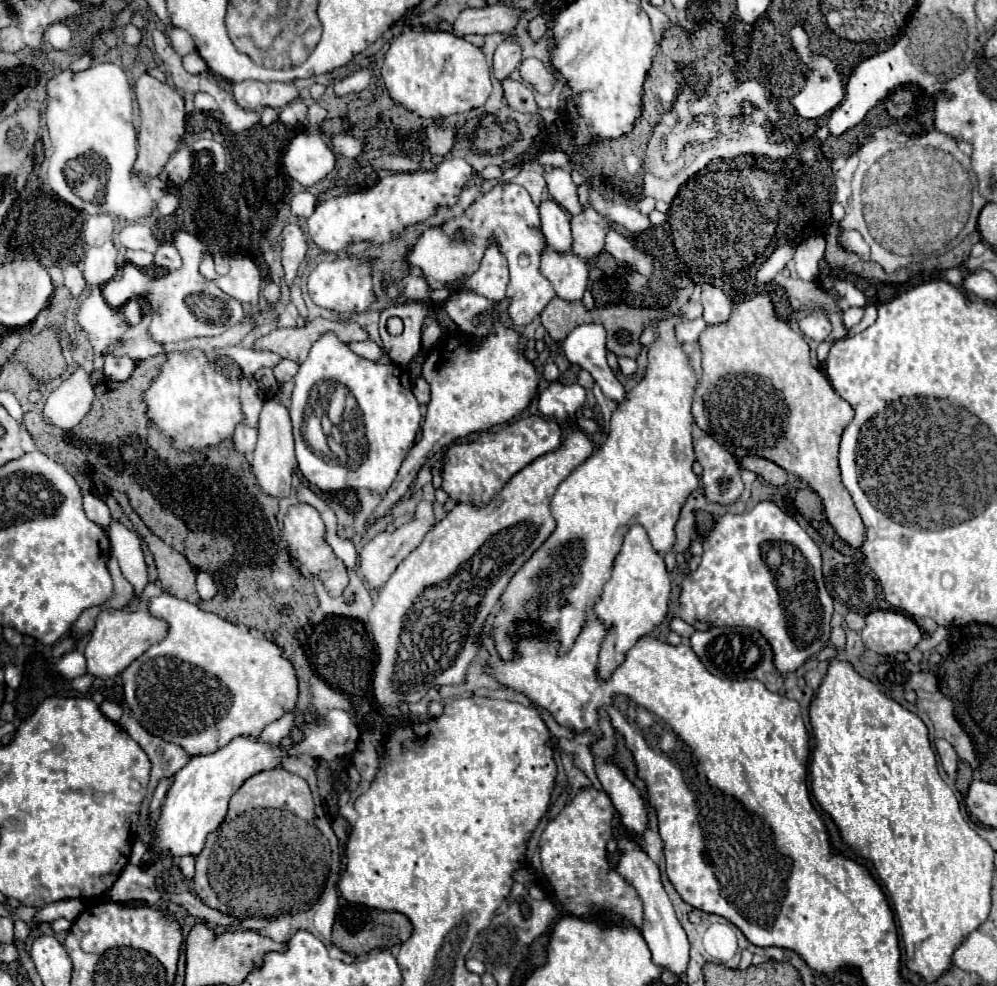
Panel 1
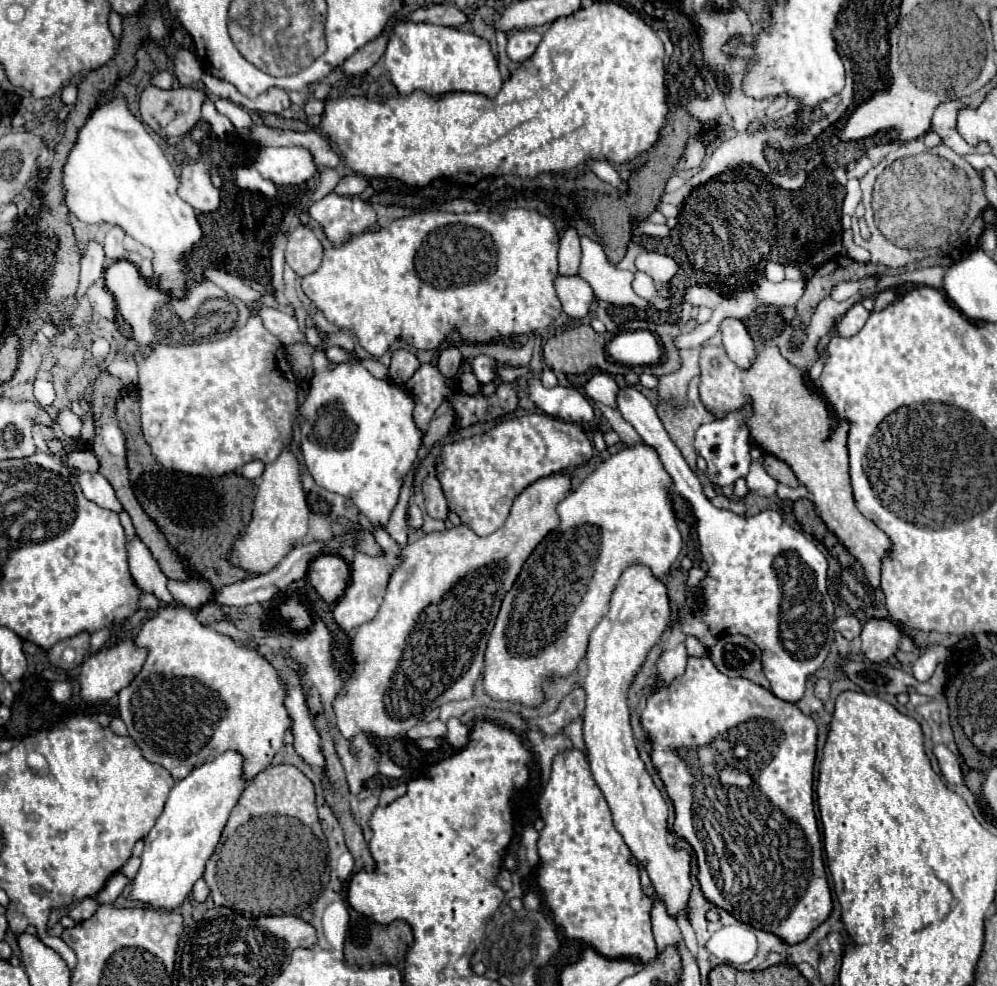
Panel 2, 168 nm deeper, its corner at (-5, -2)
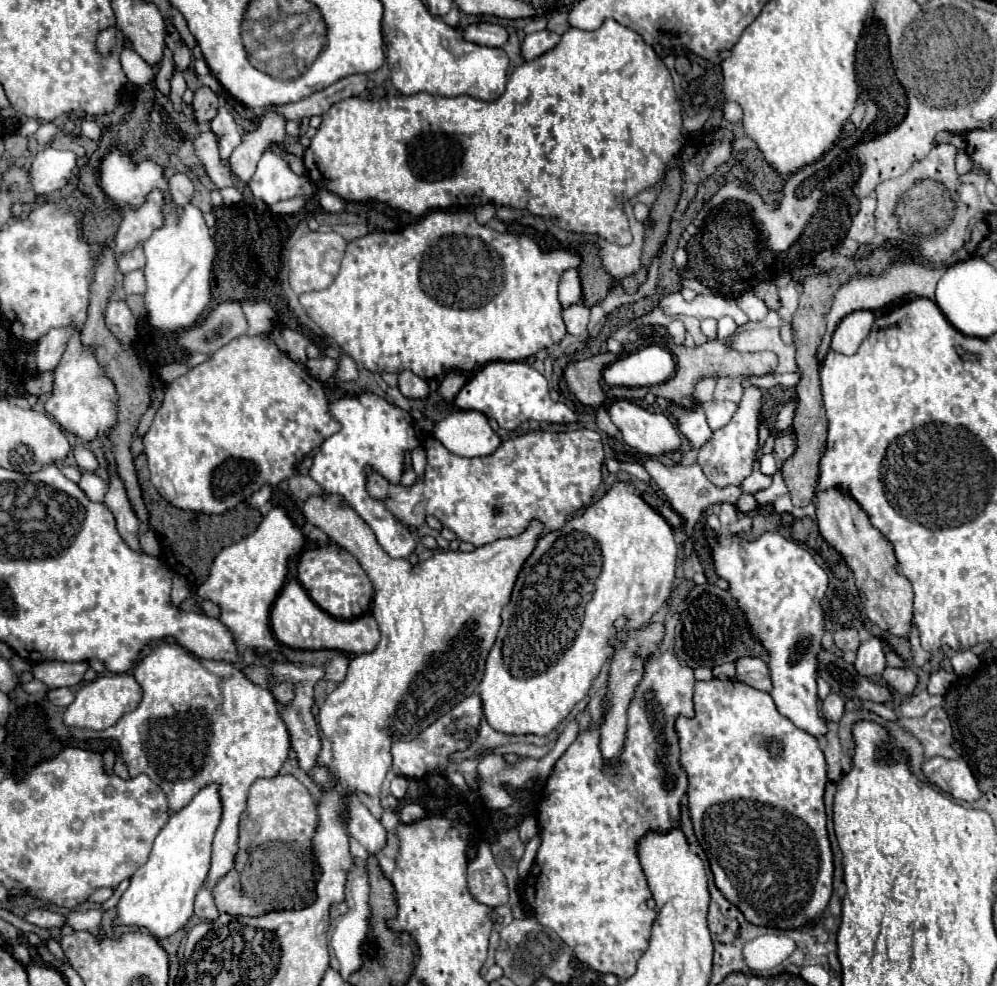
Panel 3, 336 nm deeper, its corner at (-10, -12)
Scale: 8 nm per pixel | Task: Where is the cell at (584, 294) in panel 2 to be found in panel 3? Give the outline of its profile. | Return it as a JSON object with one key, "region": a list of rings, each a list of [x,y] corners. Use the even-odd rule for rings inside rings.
{"region":[[[578,303],[578,305],[572,305],[572,307],[564,309],[562,317],[564,317],[564,325],[566,325],[570,335],[582,335],[582,333],[586,333],[586,325],[588,325],[588,319],[590,319],[590,309],[586,305]]]}

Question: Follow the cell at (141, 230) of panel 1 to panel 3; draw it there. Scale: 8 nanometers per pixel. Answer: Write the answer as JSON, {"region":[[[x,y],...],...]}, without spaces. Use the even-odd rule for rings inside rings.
{"region":[[[120,255],[120,259],[118,259],[118,269],[126,275],[126,273],[130,273],[130,271],[134,271],[134,269],[144,269],[144,263],[142,263],[142,255]]]}

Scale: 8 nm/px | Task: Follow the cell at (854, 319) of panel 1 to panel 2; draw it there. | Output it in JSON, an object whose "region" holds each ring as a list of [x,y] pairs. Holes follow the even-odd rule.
{"region":[[[855,303],[839,321],[837,321],[837,335],[841,337],[851,337],[855,335],[857,331],[861,331],[861,327],[865,325],[865,321],[869,319],[869,311],[861,305],[861,303]]]}

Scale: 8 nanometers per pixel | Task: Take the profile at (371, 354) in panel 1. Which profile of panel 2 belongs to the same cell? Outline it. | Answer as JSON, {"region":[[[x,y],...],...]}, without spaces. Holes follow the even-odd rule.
{"region":[[[329,347],[325,353],[327,353],[327,357],[329,357],[331,361],[335,361],[335,363],[351,361],[351,353],[345,351],[345,349],[341,349],[341,347]]]}

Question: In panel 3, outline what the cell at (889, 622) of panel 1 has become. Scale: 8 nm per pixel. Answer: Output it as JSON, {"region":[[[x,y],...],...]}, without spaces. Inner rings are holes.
{"region":[[[870,637],[868,641],[864,641],[858,647],[856,659],[854,659],[852,665],[864,677],[878,677],[878,675],[882,675],[882,671],[886,667],[886,659],[884,659],[884,651],[882,651],[882,639]]]}

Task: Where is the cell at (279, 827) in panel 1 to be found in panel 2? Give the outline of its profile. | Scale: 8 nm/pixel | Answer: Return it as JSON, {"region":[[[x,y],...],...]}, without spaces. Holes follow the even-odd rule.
{"region":[[[275,765],[247,783],[203,879],[217,907],[229,907],[247,919],[299,915],[321,897],[329,883],[327,839],[317,817],[313,783],[297,767]]]}

